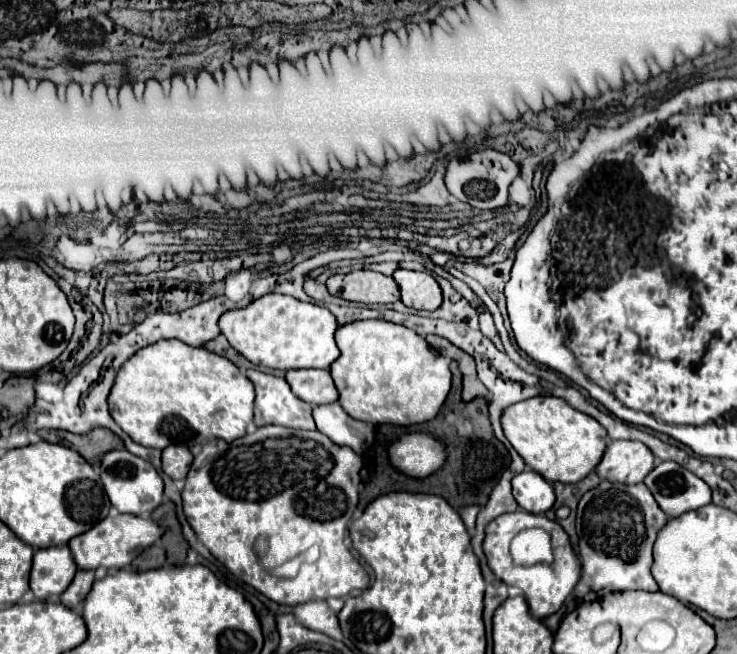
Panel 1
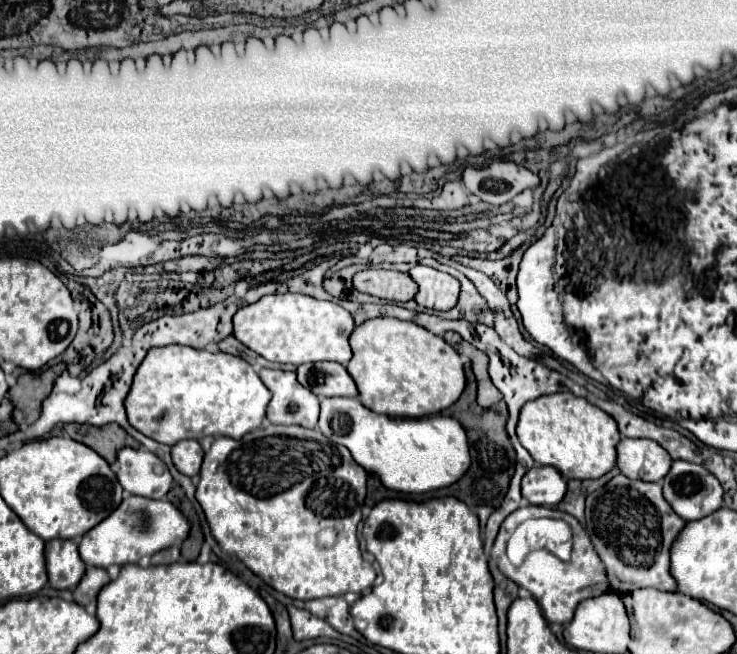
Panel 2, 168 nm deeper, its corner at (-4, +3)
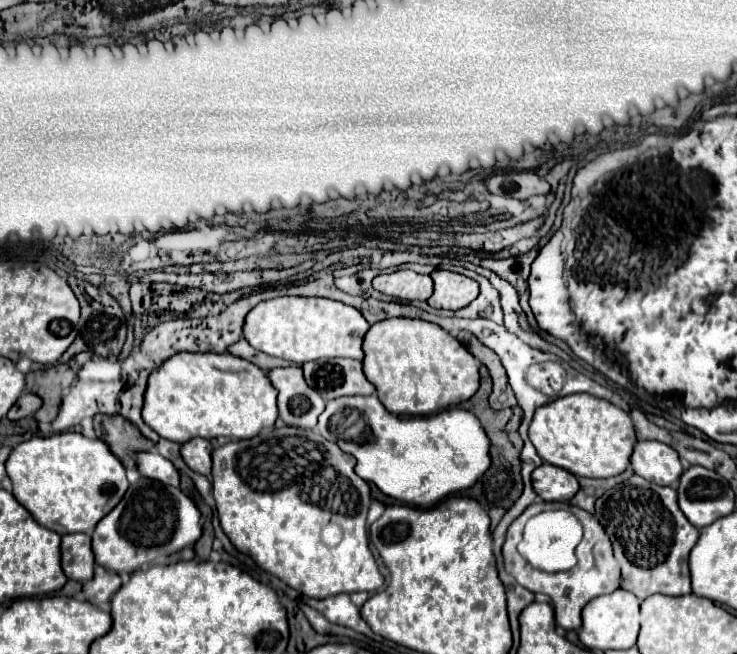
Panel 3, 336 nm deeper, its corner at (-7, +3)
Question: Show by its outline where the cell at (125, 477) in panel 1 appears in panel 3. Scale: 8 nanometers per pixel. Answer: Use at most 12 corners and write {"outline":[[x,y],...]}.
{"outline":[[136,456],[142,476],[168,486],[180,484],[180,472],[164,456]]}

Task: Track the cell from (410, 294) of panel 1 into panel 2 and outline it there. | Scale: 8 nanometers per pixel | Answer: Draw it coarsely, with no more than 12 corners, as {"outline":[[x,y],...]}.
{"outline":[[417,264],[409,276],[417,282],[415,302],[449,310],[457,304],[459,280]]}

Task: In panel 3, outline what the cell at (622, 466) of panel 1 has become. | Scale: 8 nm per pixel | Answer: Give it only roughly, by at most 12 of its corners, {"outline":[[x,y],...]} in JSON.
{"outline":[[638,442],[630,462],[638,476],[672,486],[684,472],[678,452]]}

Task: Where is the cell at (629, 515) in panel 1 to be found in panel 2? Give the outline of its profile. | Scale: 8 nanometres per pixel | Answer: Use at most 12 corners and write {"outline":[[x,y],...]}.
{"outline":[[617,474],[587,496],[585,530],[613,592],[677,590],[685,520],[659,482]]}

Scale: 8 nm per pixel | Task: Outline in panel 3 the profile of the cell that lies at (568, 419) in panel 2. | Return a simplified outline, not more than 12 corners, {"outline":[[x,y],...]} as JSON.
{"outline":[[590,394],[540,406],[544,462],[586,478],[622,474],[630,414]]}

